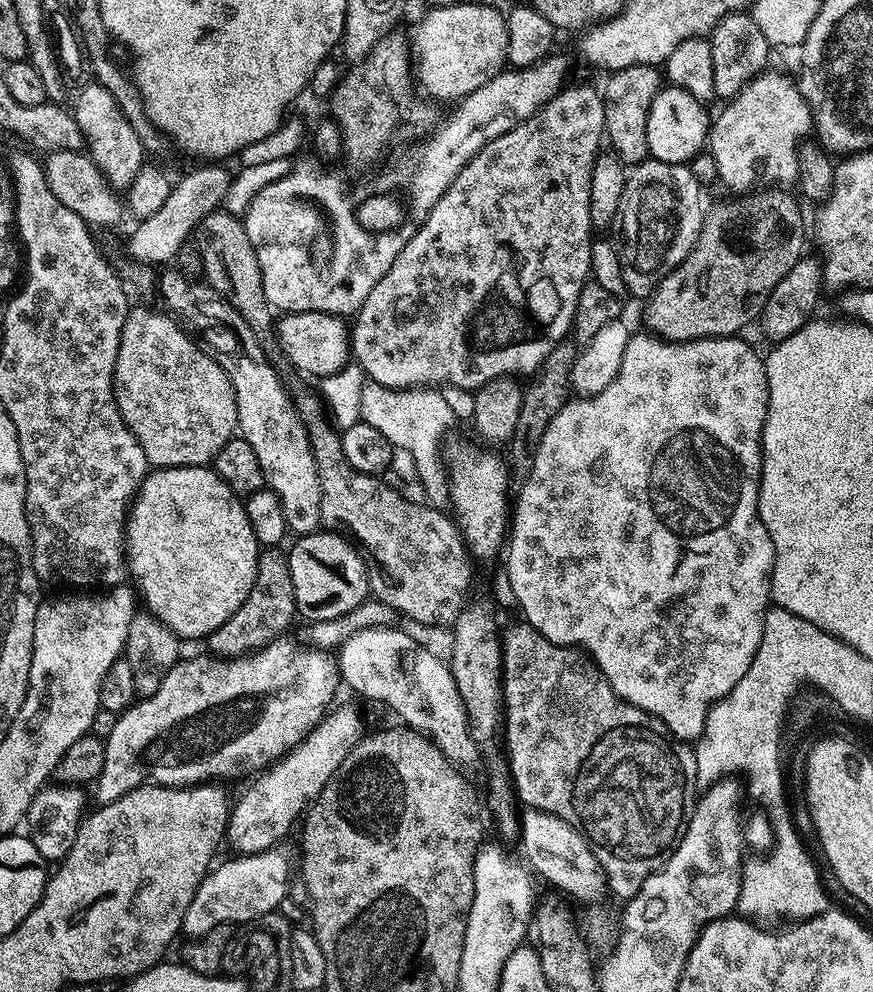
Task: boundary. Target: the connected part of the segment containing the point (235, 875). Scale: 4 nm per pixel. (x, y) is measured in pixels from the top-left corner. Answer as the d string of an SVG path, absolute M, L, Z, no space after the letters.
M277 846L255 856L237 855L236 868L232 864L224 864L220 868L220 876L216 870L209 871L204 881L196 885L194 898L188 904L182 921L183 935L204 936L223 924L248 926L267 912L275 913L284 896L289 895L288 879L292 876L292 864L282 849Z

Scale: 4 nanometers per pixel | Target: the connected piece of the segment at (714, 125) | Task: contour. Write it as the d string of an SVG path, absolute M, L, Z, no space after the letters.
M765 70L752 77L741 92L735 93L723 105L725 108L717 114L716 121L713 119L710 124L710 151L718 162L719 183L724 183L736 192L746 191L756 179L795 181L800 170L797 147L809 135L807 132L814 128L812 110L800 93L799 83L784 72L772 71Z

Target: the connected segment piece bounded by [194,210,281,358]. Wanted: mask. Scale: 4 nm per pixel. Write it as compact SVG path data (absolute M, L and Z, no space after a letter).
M224 211L210 212L194 229L196 248L200 251L201 262L204 263L203 277L247 322L254 332L255 340L262 346L264 355L274 358L279 355L281 349L274 316L272 318L274 310L265 297L265 291L262 290L261 267L258 266L257 252L250 242L249 235L246 234L243 221Z

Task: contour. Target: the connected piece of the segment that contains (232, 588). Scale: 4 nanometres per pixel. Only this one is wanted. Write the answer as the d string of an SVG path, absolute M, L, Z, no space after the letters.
M188 466L185 468L165 468L162 474L156 475L160 476L154 477L155 475L153 475L151 477L151 480L153 479L152 488L156 492L160 492L164 488L164 496L137 495L130 508L130 515L126 525L126 559L130 569L130 576L131 579L136 579L137 585L135 584L135 587L138 589L143 601L145 598L148 602L146 604L147 609L153 616L158 617L172 632L185 641L203 641L214 630L218 630L218 626L225 624L234 614L234 610L238 610L238 606L242 606L242 602L246 602L246 594L250 594L250 586L254 586L256 558L258 555L256 532L252 529L252 523L248 520L248 509L242 503L241 497L233 492L232 487L211 467Z

